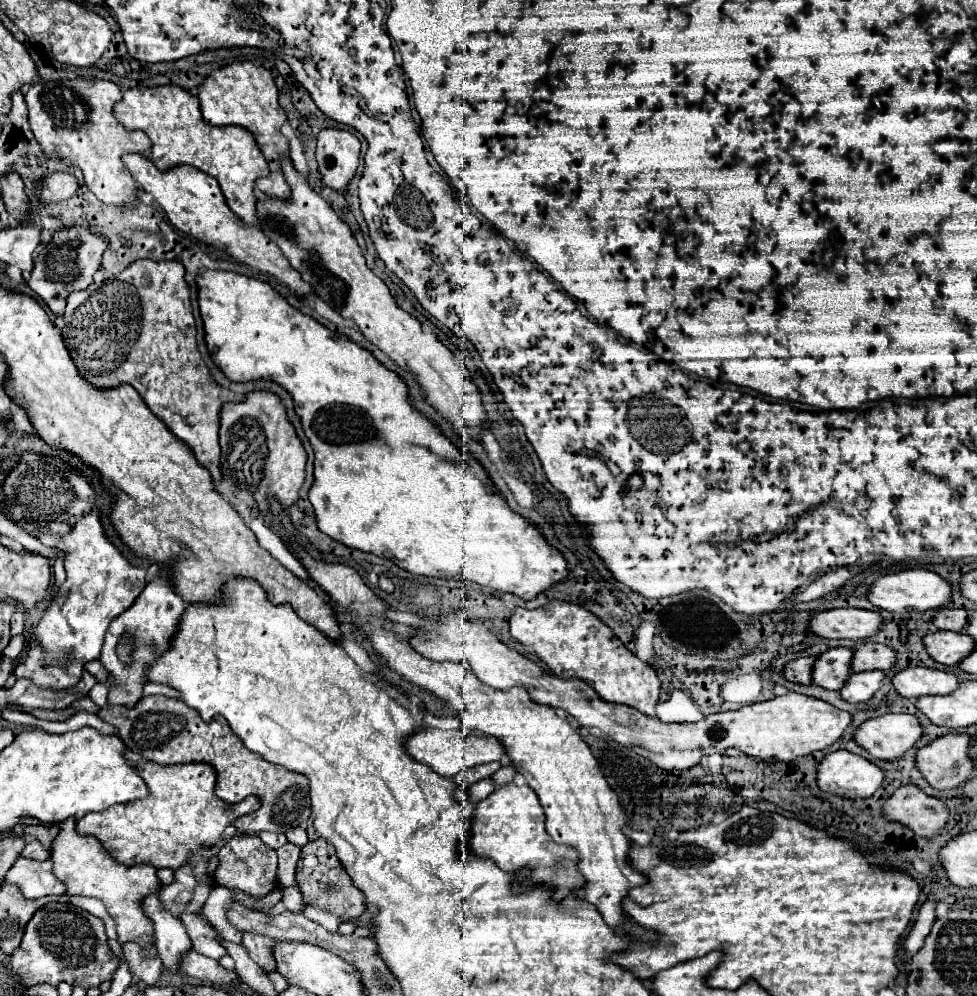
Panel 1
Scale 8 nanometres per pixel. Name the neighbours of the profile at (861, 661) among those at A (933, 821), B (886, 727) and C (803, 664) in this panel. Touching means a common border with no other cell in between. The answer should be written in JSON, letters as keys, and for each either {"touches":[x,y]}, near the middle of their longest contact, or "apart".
{"A":"apart","B":"apart","C":"apart"}

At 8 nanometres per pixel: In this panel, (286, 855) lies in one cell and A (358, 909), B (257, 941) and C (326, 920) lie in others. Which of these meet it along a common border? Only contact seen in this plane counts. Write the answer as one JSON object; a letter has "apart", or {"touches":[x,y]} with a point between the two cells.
{"A":{"touches":[296,865]},"B":"apart","C":"apart"}

